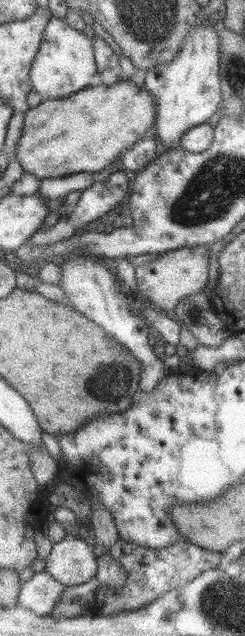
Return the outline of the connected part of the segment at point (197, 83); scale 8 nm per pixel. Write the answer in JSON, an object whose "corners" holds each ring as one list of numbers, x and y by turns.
{"corners":[[219,24,214,25,200,25,195,26,191,32,187,32,185,34,185,38,183,38,183,44,181,44,181,48,179,48,179,52,177,52,177,56,173,58,173,60,163,63,163,64,157,64,157,66,153,66,153,68,147,70,147,73,145,73,145,86,144,88,148,90,148,93,153,96,153,104,155,104,155,121,153,121,153,133,154,136,159,138,159,143,161,150,167,150,171,148,177,148,181,147,181,136,183,136,183,133,187,131,187,129,206,123,206,121,219,109,221,99,220,94,220,80,219,80,219,54,217,54,217,43,219,43,219,36,217,36,216,27]]}

